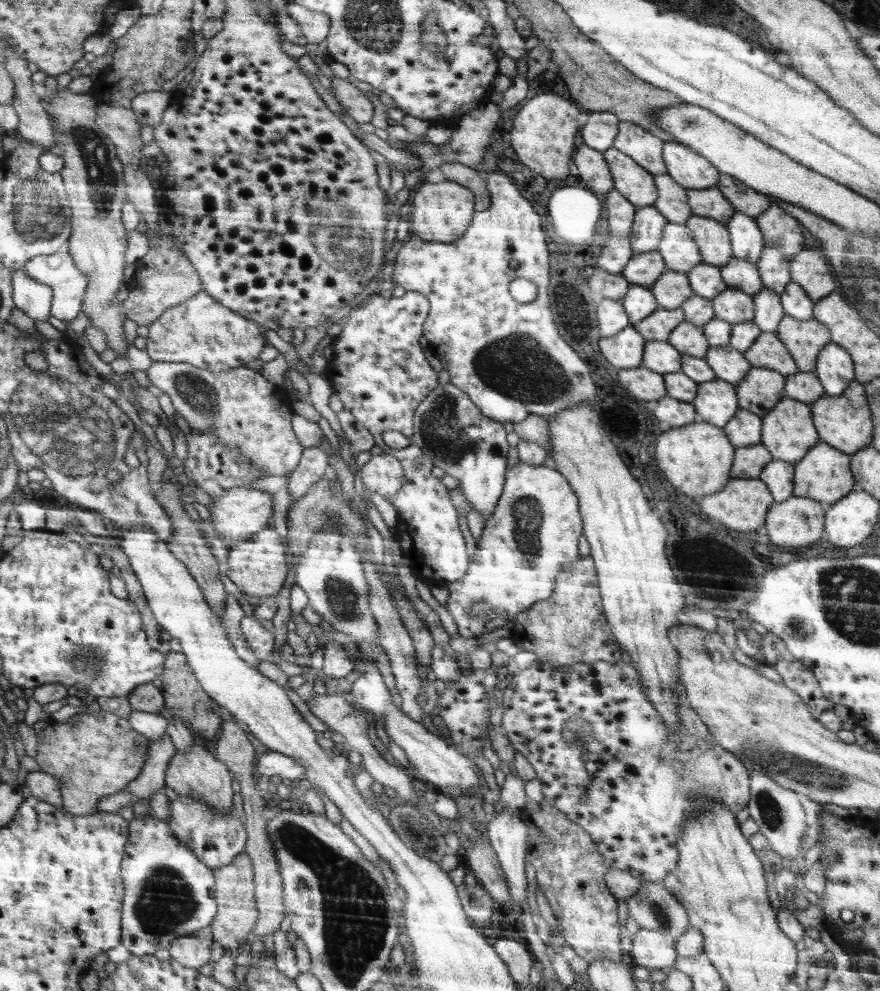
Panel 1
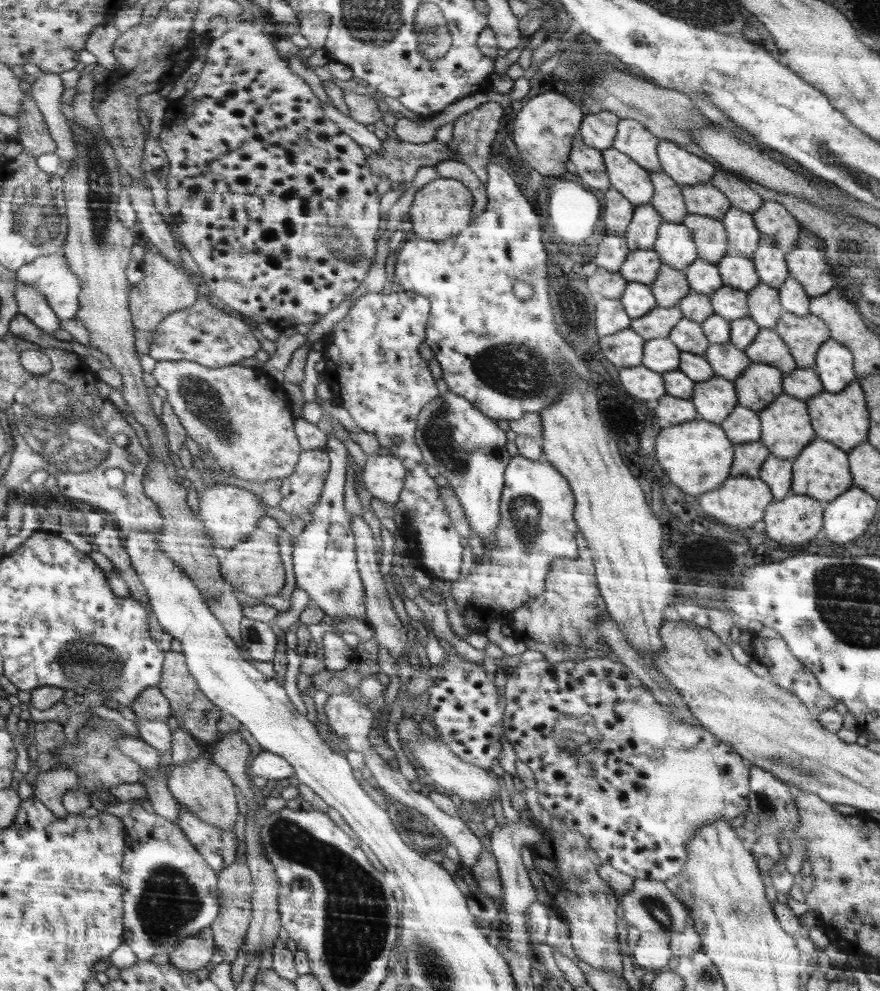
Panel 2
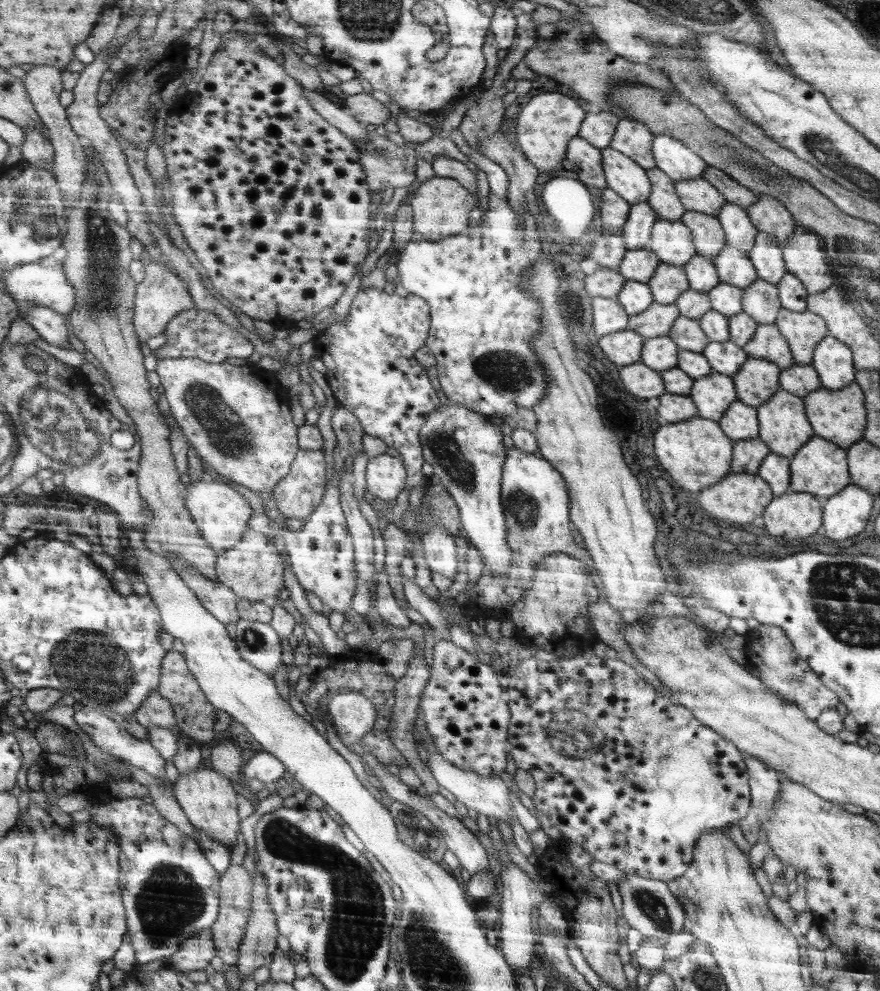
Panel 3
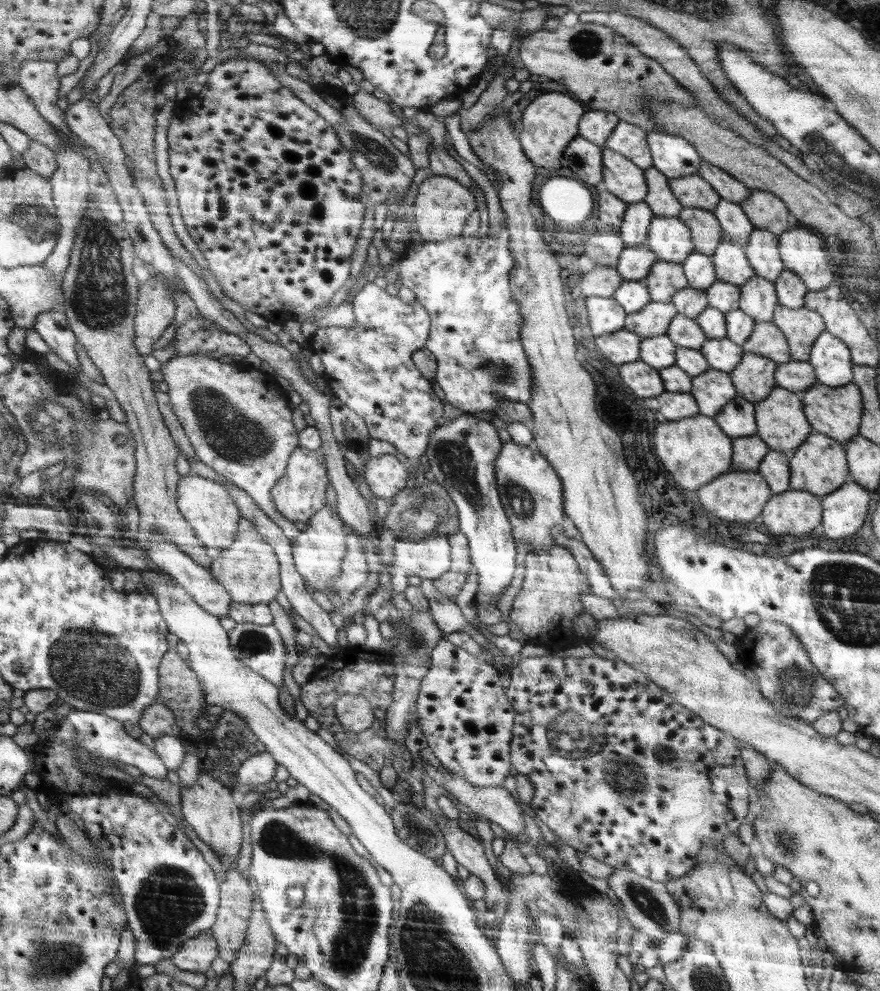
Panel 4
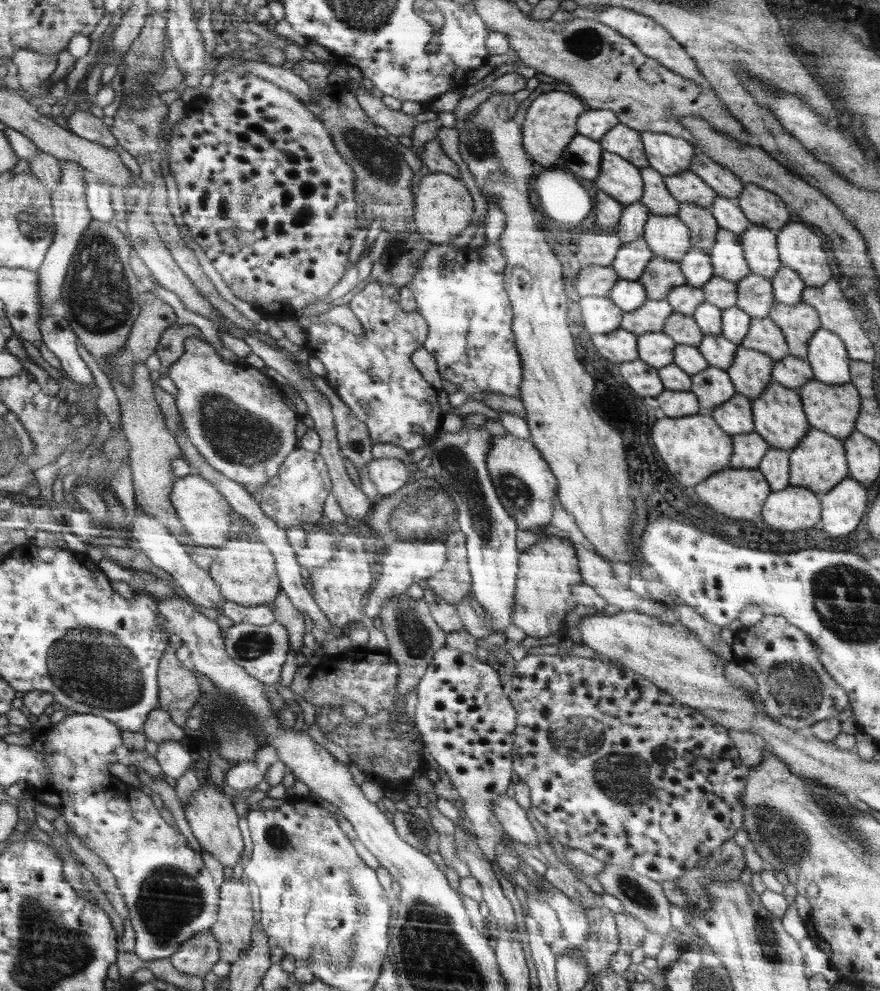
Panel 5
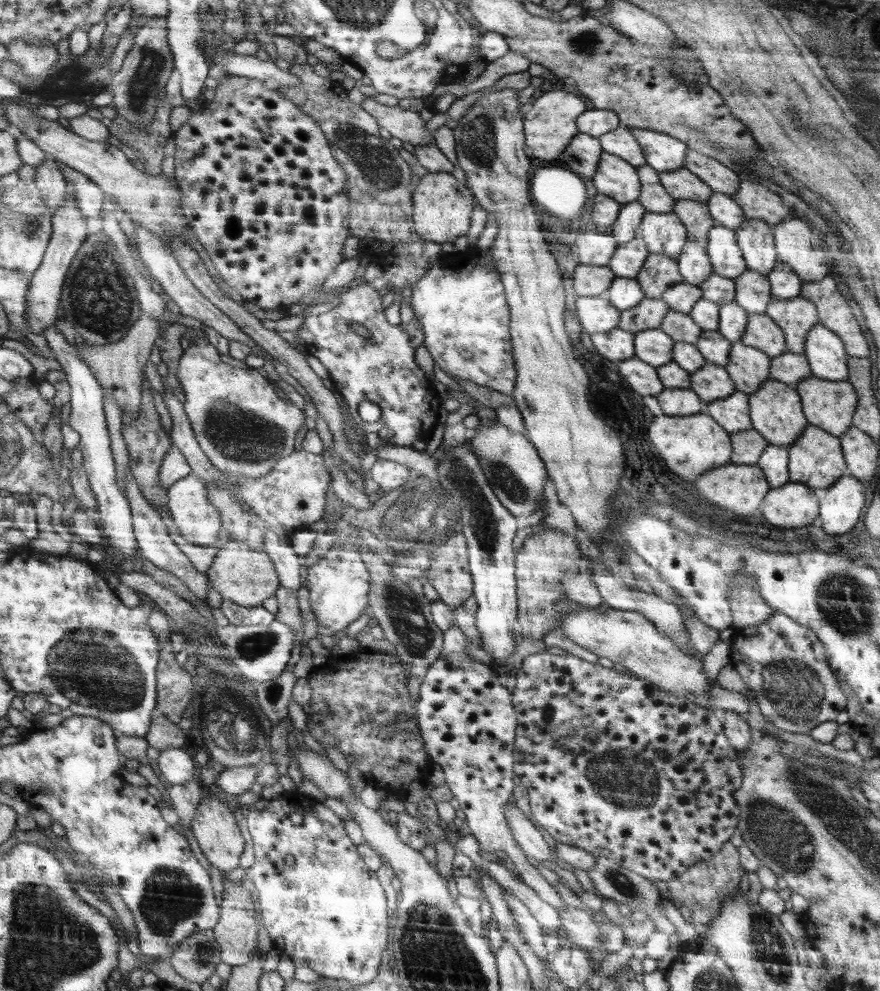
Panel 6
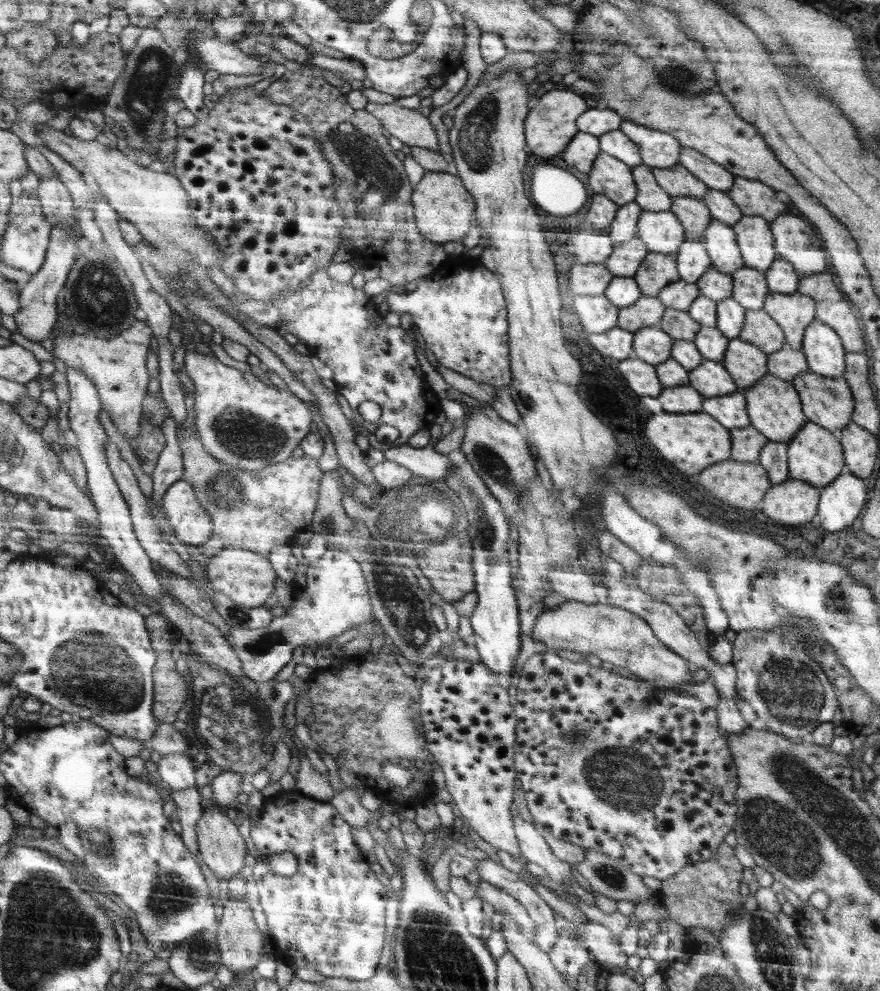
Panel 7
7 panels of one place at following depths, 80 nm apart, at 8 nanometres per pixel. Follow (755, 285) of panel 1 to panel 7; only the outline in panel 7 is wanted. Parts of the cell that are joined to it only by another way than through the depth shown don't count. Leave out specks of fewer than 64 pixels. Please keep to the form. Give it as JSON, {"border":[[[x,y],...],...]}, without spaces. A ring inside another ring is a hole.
{"border":[[[712,219],[704,231],[702,241],[712,262],[711,267],[718,273],[734,275],[738,269],[745,266],[736,233],[731,226]]]}

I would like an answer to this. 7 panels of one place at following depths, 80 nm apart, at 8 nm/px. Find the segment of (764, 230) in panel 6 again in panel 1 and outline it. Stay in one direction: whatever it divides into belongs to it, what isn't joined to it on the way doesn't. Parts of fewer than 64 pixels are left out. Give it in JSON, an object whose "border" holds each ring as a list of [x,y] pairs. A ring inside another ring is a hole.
{"border":[[[765,247],[756,264],[763,288],[781,294],[792,282],[789,261],[778,248]]]}

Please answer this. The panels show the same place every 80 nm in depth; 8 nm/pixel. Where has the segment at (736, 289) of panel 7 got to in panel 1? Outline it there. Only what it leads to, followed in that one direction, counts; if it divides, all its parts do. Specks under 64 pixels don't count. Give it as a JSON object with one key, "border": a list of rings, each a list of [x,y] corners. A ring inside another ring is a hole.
{"border":[[[763,288],[752,296],[754,302],[753,321],[761,331],[775,332],[785,318],[784,306],[781,305],[781,295],[768,288]]]}

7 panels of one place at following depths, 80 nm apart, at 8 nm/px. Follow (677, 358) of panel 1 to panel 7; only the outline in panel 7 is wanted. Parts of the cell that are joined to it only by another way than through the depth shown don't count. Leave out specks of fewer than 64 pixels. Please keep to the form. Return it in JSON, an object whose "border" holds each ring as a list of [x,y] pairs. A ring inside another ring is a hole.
{"border":[[[648,326],[633,333],[633,356],[656,366],[671,357],[673,338],[659,326]]]}

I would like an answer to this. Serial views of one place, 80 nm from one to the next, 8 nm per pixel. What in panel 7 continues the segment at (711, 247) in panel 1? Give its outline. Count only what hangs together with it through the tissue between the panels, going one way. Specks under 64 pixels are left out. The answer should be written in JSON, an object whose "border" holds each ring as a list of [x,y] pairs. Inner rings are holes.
{"border":[[[677,196],[672,200],[670,211],[677,213],[678,220],[685,227],[687,238],[702,240],[704,231],[712,220],[705,202],[688,196]]]}

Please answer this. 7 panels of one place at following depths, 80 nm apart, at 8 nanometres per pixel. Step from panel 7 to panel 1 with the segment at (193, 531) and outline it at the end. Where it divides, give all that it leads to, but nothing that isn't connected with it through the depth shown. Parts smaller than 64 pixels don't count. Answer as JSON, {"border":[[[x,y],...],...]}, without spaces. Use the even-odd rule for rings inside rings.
{"border":[[[250,487],[231,488],[224,496],[212,498],[214,507],[211,508],[212,526],[224,544],[235,545],[245,542],[268,526],[268,520],[273,518],[272,497],[268,492]]]}

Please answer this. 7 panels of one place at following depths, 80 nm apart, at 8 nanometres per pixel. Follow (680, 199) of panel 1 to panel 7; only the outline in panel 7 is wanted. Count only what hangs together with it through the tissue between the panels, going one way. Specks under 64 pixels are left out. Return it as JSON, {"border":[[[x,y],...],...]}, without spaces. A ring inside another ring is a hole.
{"border":[[[644,164],[633,167],[633,177],[637,183],[637,198],[635,201],[644,211],[670,211],[673,200],[657,183],[651,167]]]}

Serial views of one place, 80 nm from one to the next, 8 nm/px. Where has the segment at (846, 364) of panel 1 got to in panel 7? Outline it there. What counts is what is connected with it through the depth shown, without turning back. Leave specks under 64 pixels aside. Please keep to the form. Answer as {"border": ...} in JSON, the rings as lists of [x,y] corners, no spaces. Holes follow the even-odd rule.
{"border":[[[815,318],[806,327],[801,351],[808,358],[809,371],[826,377],[845,375],[847,351],[844,342],[837,331],[824,321]]]}

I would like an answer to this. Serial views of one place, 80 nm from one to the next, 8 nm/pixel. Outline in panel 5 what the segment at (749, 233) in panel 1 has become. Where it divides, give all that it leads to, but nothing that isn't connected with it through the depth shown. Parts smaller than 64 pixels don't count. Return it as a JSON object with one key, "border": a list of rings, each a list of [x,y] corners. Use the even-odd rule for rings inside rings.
{"border":[[[717,195],[710,209],[719,228],[734,232],[738,238],[751,225],[738,199]]]}

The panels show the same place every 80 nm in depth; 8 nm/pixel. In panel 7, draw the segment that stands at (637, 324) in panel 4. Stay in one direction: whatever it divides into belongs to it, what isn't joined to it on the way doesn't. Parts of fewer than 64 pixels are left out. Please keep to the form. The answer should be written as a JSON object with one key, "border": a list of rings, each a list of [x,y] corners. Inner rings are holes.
{"border":[[[642,293],[636,303],[618,310],[617,327],[635,333],[648,326],[658,326],[666,308],[658,297]]]}

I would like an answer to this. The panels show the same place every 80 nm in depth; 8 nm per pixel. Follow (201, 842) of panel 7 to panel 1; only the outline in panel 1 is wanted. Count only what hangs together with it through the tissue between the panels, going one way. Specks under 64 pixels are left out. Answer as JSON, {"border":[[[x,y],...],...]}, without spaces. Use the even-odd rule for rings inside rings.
{"border":[[[194,743],[194,748],[186,754],[174,754],[168,770],[166,770],[165,787],[172,788],[174,792],[182,796],[190,796],[194,800],[200,800],[217,813],[230,813],[232,810],[232,778],[230,778],[229,768],[222,764],[204,748]]]}

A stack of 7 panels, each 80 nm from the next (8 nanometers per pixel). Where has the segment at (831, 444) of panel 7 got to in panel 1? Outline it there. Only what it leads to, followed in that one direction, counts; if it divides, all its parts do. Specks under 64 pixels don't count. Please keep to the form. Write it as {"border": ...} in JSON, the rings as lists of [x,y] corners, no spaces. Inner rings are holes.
{"border":[[[817,444],[803,456],[800,462],[795,463],[796,478],[794,479],[794,496],[810,497],[826,504],[830,508],[840,499],[844,499],[854,488],[854,479],[850,474],[850,456],[833,445]]]}

